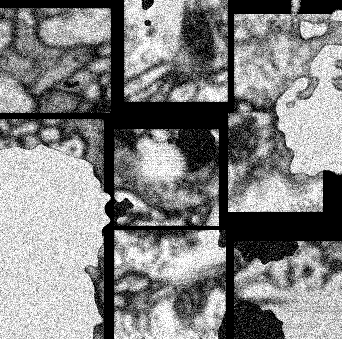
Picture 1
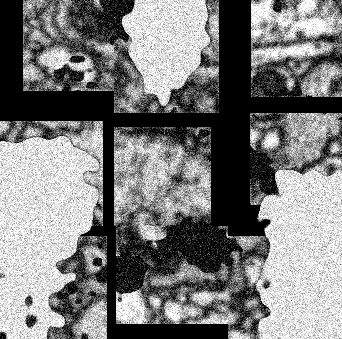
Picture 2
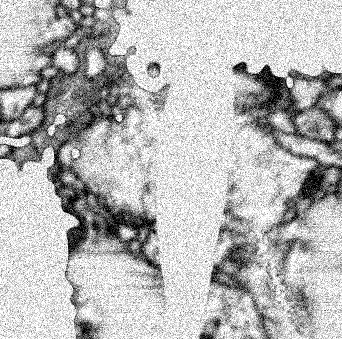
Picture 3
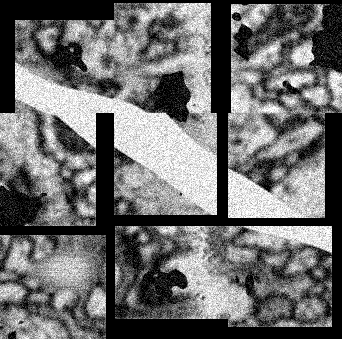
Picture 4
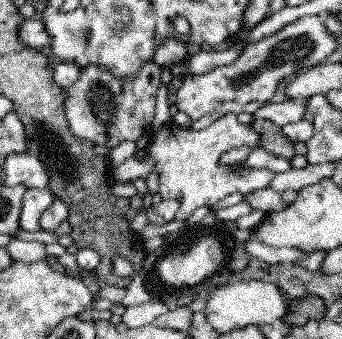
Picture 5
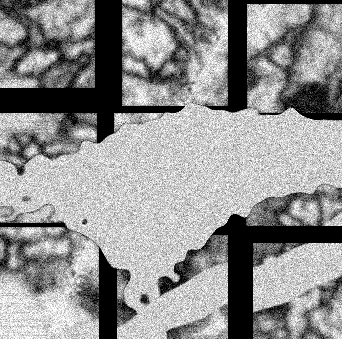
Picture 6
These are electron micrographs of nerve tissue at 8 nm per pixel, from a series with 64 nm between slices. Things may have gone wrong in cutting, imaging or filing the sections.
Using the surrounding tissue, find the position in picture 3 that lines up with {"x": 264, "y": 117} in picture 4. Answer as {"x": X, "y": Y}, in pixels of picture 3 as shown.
{"x": 300, "y": 185}

